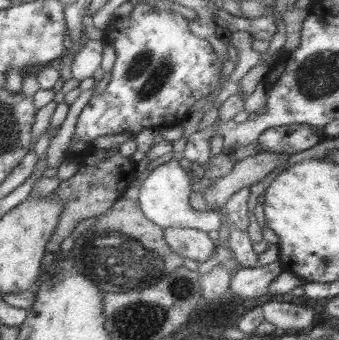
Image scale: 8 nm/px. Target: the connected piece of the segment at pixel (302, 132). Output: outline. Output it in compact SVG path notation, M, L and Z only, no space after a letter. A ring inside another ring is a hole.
M290 124L265 129L256 141L261 152L283 152L291 155L319 144L323 138L309 125Z

